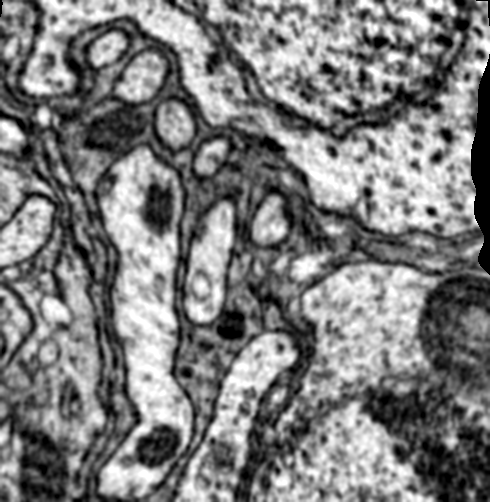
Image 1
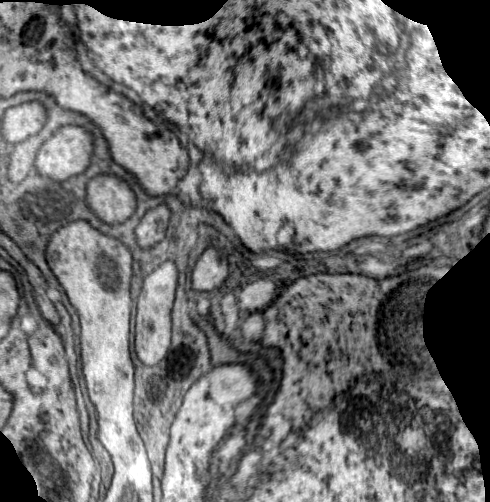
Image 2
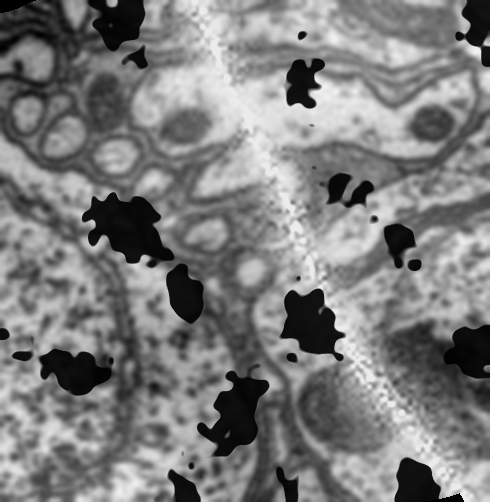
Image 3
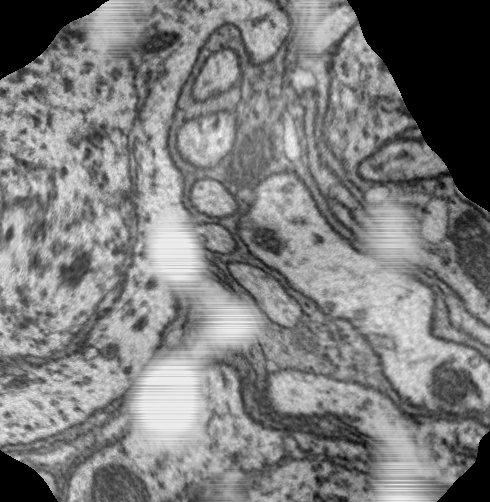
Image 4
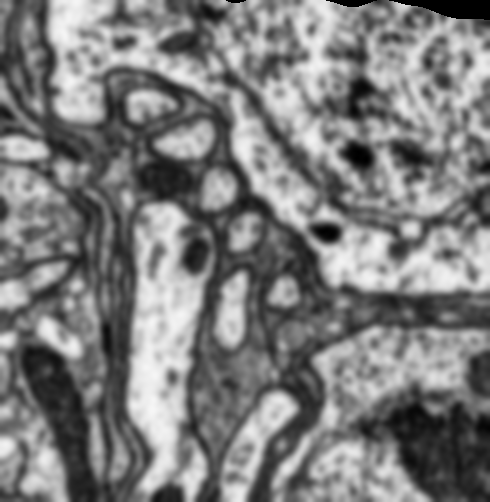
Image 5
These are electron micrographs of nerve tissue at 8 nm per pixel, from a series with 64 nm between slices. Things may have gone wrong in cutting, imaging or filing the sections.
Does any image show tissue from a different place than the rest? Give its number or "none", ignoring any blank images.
none

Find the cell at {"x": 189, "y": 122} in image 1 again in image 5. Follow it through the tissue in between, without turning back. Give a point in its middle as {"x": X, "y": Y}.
{"x": 219, "y": 192}

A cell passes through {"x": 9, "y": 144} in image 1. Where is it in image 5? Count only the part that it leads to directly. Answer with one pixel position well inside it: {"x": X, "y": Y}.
{"x": 14, "y": 146}

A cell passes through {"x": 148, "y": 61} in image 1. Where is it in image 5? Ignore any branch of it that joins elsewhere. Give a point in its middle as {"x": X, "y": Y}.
{"x": 192, "y": 141}

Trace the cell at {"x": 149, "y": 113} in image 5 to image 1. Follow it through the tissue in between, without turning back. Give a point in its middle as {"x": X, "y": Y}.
{"x": 110, "y": 48}

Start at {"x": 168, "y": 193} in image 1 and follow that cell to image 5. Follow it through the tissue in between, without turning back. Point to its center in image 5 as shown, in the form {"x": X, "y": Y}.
{"x": 177, "y": 256}

